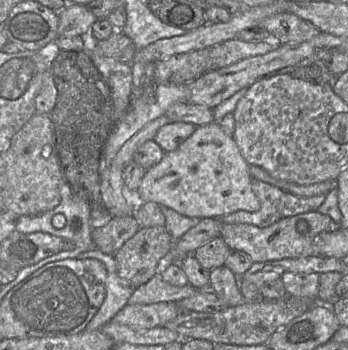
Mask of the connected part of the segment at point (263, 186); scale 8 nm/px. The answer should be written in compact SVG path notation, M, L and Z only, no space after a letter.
M253 177L251 186L261 205L257 212L241 210L214 219L219 219L223 224L251 224L265 228L283 218L317 211L326 198L325 194L313 197L296 196Z

